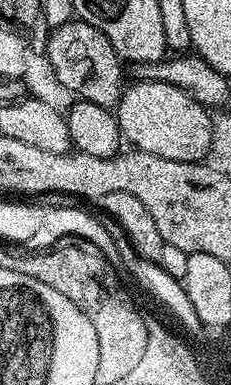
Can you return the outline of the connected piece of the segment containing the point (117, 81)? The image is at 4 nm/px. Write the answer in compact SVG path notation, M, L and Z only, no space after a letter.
M70 21L61 23L56 30L54 27L47 39L46 56L53 64L57 79L82 101L108 108L118 107L119 98L125 89L124 63L119 54L97 28L93 28L88 22Z

